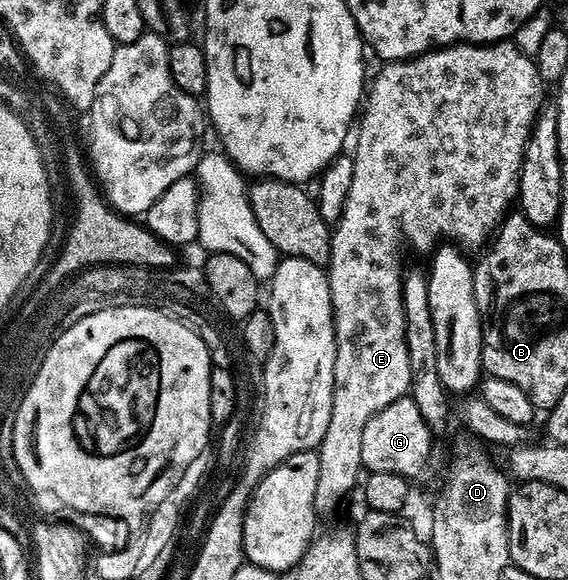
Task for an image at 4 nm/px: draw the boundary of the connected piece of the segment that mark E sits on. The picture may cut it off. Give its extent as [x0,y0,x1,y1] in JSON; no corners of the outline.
[314,42,546,514]

